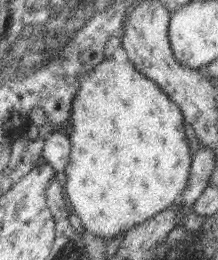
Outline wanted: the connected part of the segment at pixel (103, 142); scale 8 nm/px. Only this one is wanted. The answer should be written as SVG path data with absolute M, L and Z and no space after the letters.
M112 56L104 57L104 60L99 65L92 67L92 70L89 70L81 80L78 92L72 100L72 114L69 114L72 117L72 134L70 134L72 150L70 150L69 164L64 170L66 174L64 188L66 188L68 202L71 204L70 210L74 211L78 219L82 221L86 232L98 238L114 239L118 235L132 230L136 224L148 222L148 220L154 218L155 214L178 202L178 198L180 198L184 187L187 185L193 156L190 155L190 144L185 130L186 123L179 107L160 90L160 87L139 70L136 70L130 60L119 64Z

